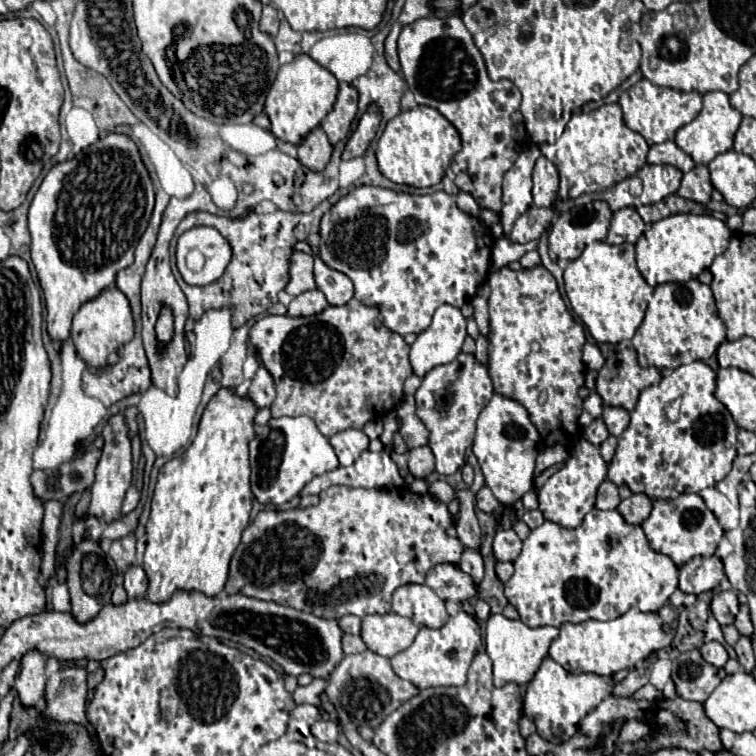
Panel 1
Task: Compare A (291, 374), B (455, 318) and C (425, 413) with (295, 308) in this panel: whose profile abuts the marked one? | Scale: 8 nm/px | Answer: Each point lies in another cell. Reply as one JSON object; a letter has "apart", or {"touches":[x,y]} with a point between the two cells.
{"A":{"touches":[308,315]},"B":"apart","C":"apart"}

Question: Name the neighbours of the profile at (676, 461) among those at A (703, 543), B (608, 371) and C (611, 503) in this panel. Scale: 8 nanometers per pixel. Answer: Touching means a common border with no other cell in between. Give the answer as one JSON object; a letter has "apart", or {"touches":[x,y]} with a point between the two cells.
{"A":{"touches":[676,497]},"B":{"touches":[643,389]},"C":{"touches":[612,482]}}

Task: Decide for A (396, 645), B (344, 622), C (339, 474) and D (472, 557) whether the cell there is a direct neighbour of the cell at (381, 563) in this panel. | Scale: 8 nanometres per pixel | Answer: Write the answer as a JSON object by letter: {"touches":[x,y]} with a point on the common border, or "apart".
{"A":{"touches":[377,613]},"B":{"touches":[350,614]},"C":{"touches":[361,487]},"D":{"touches":[462,556]}}

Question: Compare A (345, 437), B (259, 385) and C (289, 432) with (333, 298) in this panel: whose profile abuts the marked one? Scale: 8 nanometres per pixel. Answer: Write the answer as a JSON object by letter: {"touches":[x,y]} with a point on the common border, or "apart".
{"A":"apart","B":"apart","C":"apart"}

